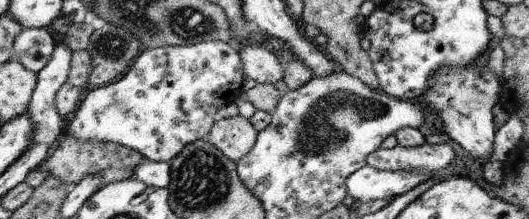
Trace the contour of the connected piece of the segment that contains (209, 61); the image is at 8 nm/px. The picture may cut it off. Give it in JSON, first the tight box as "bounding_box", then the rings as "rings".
{"bounding_box":[62,41,243,162],"rings":[[[223,41],[146,48],[118,81],[88,88],[84,99],[77,103],[72,121],[65,122],[62,137],[71,136],[78,141],[116,143],[137,151],[146,159],[168,162],[184,149],[184,145],[206,137],[214,122],[218,121],[216,111],[233,103],[237,98],[243,78],[241,58]]]}

